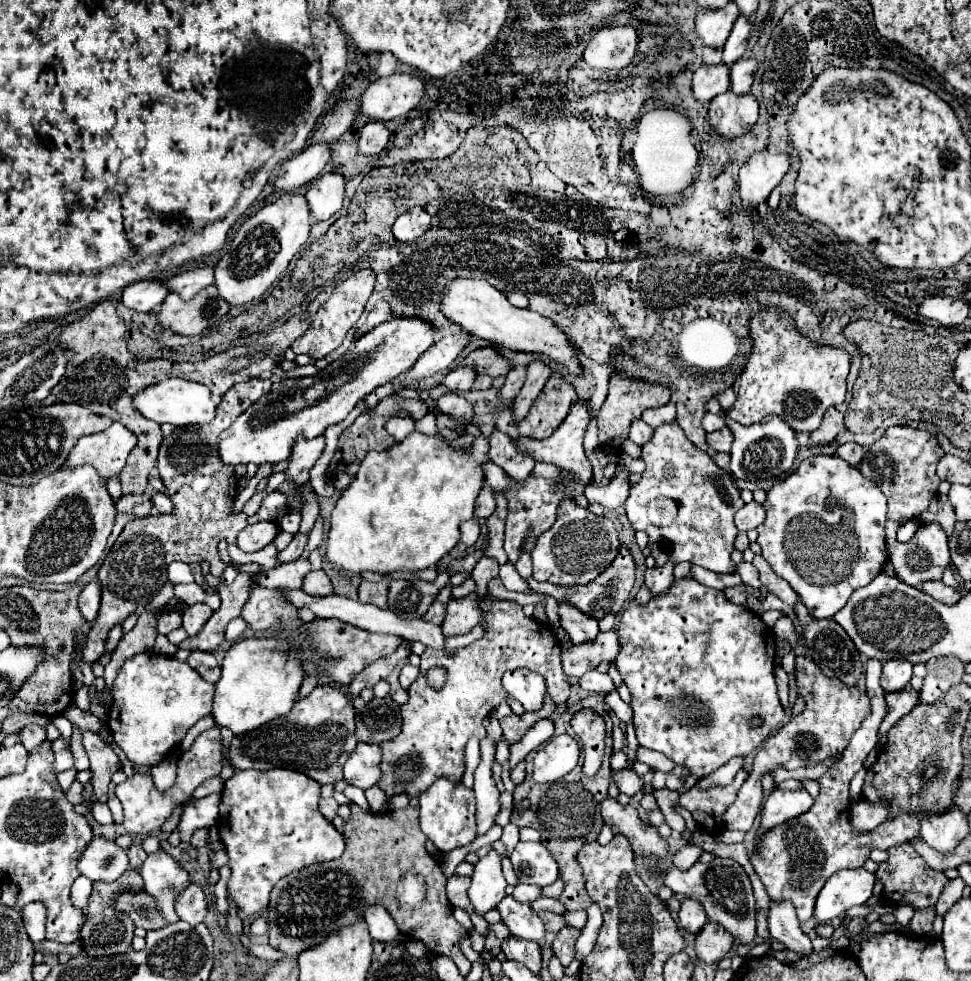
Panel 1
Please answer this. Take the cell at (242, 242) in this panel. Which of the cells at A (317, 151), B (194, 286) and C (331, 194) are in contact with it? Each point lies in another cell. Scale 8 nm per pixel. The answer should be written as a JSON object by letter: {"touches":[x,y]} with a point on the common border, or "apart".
{"A":{"touches":[290,191]},"B":{"touches":[213,275]},"C":{"touches":[307,205]}}

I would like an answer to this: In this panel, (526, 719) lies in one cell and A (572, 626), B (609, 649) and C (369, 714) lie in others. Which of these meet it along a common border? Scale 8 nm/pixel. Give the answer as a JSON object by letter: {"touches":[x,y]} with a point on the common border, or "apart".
{"A":"apart","B":"apart","C":"apart"}

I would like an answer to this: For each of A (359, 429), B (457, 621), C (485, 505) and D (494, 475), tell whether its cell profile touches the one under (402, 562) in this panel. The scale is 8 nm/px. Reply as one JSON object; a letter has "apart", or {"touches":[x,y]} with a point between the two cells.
{"A":{"touches":[367,453]},"B":"apart","C":{"touches":[475,501]},"D":{"touches":[483,469]}}

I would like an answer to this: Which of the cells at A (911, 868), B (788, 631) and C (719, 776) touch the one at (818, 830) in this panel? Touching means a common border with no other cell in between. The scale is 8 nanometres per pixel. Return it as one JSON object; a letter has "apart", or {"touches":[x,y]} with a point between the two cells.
{"A":{"touches":[897,846]},"B":"apart","C":"apart"}

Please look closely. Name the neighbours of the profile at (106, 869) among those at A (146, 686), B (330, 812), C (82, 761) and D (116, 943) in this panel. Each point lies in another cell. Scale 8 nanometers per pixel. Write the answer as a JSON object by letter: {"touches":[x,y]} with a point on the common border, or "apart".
{"A":"apart","B":"apart","C":"apart","D":{"touches":[114,880]}}

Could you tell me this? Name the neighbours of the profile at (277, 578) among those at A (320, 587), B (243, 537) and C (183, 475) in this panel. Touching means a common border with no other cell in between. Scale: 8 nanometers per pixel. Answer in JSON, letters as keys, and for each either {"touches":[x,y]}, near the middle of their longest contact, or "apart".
{"A":{"touches":[304,577]},"B":"apart","C":{"touches":[269,569]}}

